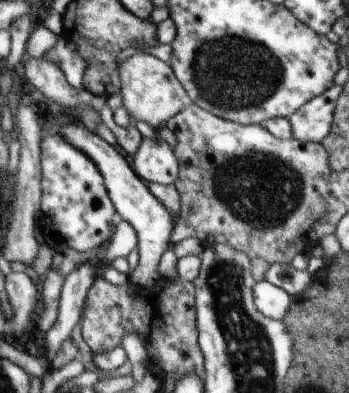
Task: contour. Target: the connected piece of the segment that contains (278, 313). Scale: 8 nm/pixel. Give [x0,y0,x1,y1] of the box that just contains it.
[252,280,295,320]

